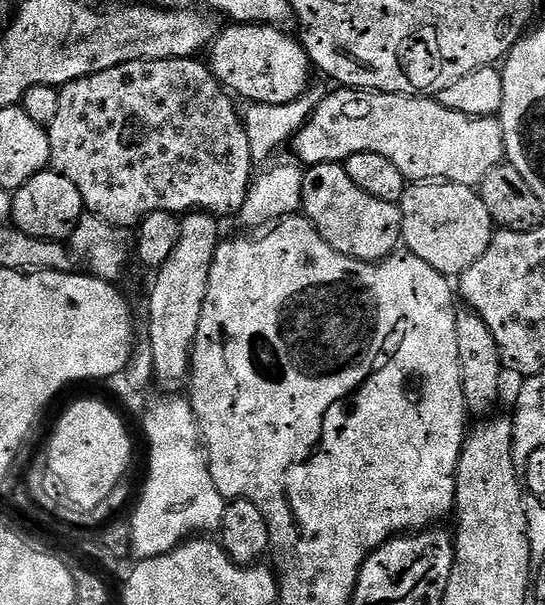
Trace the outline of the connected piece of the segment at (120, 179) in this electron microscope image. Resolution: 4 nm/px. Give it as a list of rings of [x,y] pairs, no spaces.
[[[200,59],[187,60],[132,60],[126,64],[115,66],[111,70],[96,72],[90,76],[84,76],[81,80],[72,80],[59,91],[59,110],[55,118],[47,125],[49,134],[49,163],[52,171],[63,174],[63,178],[71,178],[75,190],[83,198],[86,209],[100,220],[106,220],[108,224],[114,224],[116,228],[132,229],[140,225],[145,217],[156,212],[171,212],[174,214],[188,214],[194,210],[208,212],[218,218],[224,216],[236,217],[240,213],[243,202],[249,196],[253,172],[253,148],[254,145],[247,138],[247,130],[243,123],[242,113],[237,112],[234,97],[221,83],[214,78]]]

